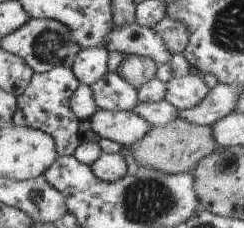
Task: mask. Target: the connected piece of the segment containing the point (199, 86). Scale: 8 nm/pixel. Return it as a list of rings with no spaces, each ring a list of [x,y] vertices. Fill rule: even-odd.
[[[202,75],[174,76],[166,82],[164,99],[180,111],[199,104],[209,89]]]

